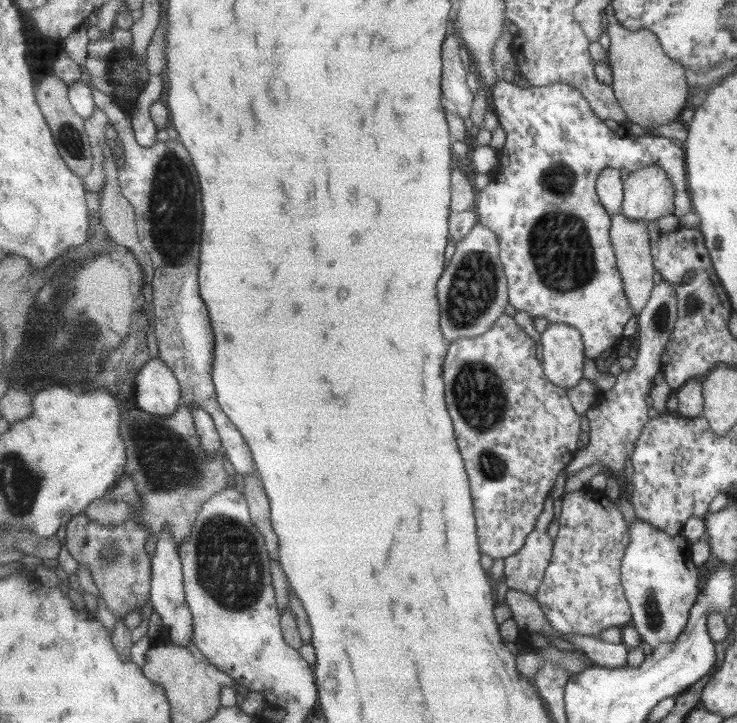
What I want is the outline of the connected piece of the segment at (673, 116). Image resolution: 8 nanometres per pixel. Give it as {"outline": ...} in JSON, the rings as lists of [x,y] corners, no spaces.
{"outline":[[[610,4],[604,10],[608,24],[605,29],[610,40],[605,62],[612,75],[612,93],[626,120],[643,128],[679,120],[681,108],[687,100],[683,66],[664,55],[657,37],[650,30],[627,30],[615,20]]]}

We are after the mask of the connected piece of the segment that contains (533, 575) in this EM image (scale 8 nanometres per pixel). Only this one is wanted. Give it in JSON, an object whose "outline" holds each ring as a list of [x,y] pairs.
{"outline":[[[543,507],[534,530],[526,536],[522,548],[505,559],[503,589],[520,590],[529,596],[535,596],[544,578],[543,570],[549,566],[549,554],[553,554],[551,538],[547,536],[551,518],[551,510]]]}

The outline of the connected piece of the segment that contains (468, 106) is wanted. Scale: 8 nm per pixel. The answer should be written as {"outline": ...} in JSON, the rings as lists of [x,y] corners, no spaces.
{"outline":[[[453,32],[447,36],[441,50],[443,74],[441,74],[441,104],[445,110],[455,111],[461,118],[470,118],[474,105],[474,96],[467,86],[469,71],[465,68],[459,48],[463,46],[460,36]]]}

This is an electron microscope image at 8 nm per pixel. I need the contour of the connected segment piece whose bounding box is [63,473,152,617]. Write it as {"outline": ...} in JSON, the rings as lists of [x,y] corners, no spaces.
{"outline":[[[125,475],[113,486],[111,496],[115,499],[123,499],[134,508],[134,516],[125,524],[115,527],[98,524],[97,521],[91,520],[85,514],[75,516],[67,524],[63,536],[66,547],[78,564],[84,564],[93,574],[94,581],[99,587],[100,596],[106,600],[106,606],[116,617],[125,617],[130,612],[141,612],[145,602],[150,600],[152,589],[152,558],[147,548],[149,538],[152,535],[146,522],[138,520],[138,516],[142,511],[142,500],[138,491],[137,483],[130,477]]]}

